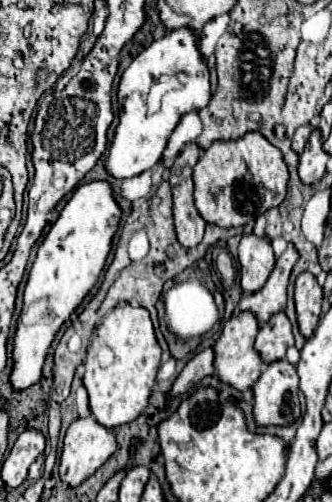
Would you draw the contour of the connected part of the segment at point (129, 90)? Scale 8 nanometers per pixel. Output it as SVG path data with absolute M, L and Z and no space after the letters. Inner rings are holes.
M185 29L169 31L161 39L153 41L145 51L141 51L121 75L121 81L117 87L117 99L121 101L119 125L115 129L115 137L111 141L111 147L105 159L105 169L111 177L127 179L151 169L161 159L167 139L173 133L175 125L179 123L181 115L207 107L211 99L209 71L199 53L197 39L199 37L193 31L185 31ZM163 73L175 75L181 83L181 89L171 91L169 95L171 103L163 101L161 109L157 109L155 113L149 113L149 103L147 103L149 89L159 77L163 77Z

